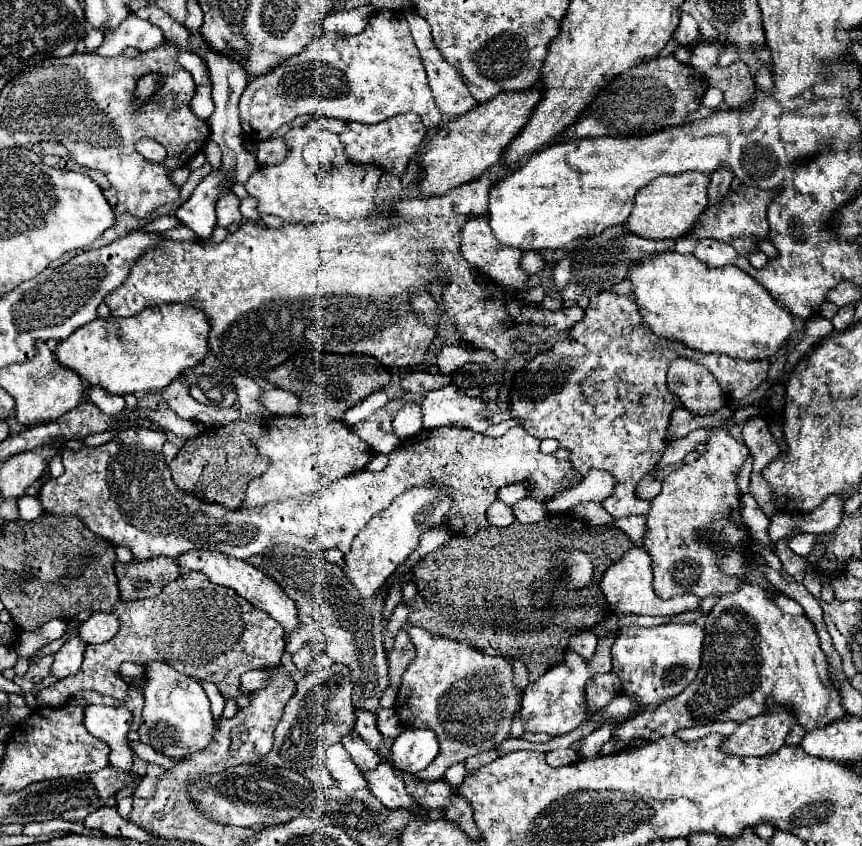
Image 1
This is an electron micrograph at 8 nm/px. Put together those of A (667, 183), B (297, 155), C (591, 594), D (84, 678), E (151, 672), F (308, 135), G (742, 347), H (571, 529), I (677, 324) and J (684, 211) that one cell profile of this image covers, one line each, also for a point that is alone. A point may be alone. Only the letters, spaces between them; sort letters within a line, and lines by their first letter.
A J
B F
C H
D
E
G I

